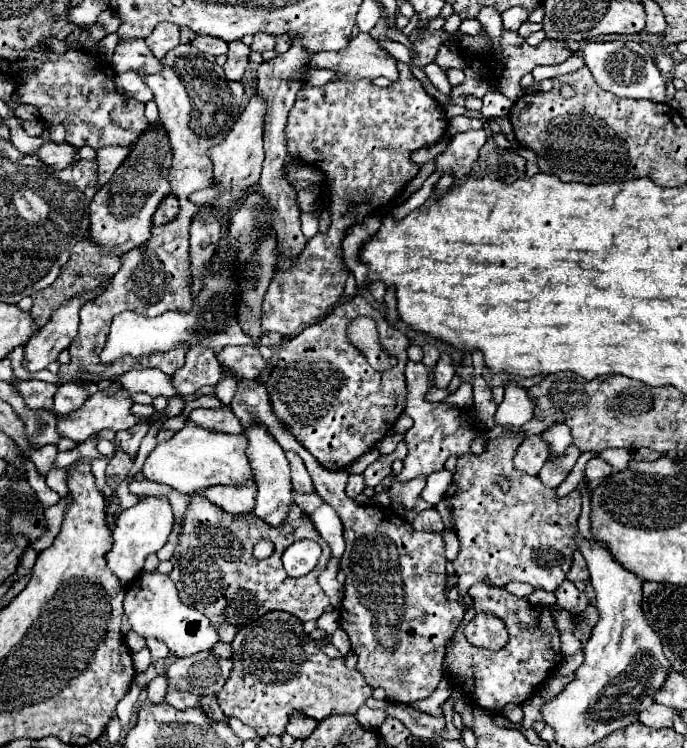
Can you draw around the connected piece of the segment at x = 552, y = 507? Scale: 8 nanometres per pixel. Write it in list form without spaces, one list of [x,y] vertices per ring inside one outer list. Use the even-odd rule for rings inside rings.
[[[499,436],[489,442],[487,450],[481,456],[467,454],[457,460],[457,468],[453,474],[453,482],[445,494],[447,504],[453,508],[455,516],[455,532],[459,538],[459,556],[453,562],[455,572],[459,576],[459,594],[465,596],[467,590],[485,578],[489,578],[495,586],[505,586],[509,580],[529,582],[535,588],[543,588],[547,592],[555,592],[561,582],[567,580],[567,572],[571,568],[571,554],[577,550],[575,546],[575,530],[577,518],[581,512],[581,496],[579,492],[571,492],[565,498],[555,498],[555,490],[545,488],[539,476],[529,476],[513,466],[513,456],[517,452],[517,444],[523,436]],[[497,478],[509,480],[509,490],[505,492]]]

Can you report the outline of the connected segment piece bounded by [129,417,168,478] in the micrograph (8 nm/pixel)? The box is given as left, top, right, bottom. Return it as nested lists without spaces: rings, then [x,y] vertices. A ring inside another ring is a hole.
[[[162,417],[160,420],[154,422],[150,425],[149,432],[147,436],[142,440],[137,456],[133,462],[132,469],[129,471],[129,477],[132,478],[136,473],[138,473],[145,463],[147,456],[156,447],[156,435],[161,428],[162,424],[168,419],[168,417]]]

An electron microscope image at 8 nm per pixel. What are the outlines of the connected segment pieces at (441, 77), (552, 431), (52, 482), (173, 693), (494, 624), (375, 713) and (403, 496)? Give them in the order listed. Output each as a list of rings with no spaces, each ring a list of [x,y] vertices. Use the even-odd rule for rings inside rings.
[[[431,62],[431,64],[423,66],[423,72],[427,74],[427,78],[431,80],[431,84],[433,84],[437,90],[441,90],[443,94],[449,94],[449,92],[451,92],[451,84],[447,82],[445,72],[443,72],[435,62]]]
[[[553,424],[553,428],[549,428],[547,432],[541,432],[541,438],[547,440],[549,462],[557,460],[557,458],[563,458],[567,448],[573,444],[571,430],[565,424]]]
[[[69,467],[53,469],[47,476],[47,486],[53,488],[61,497],[64,497],[68,491],[63,491],[63,482],[67,480]]]
[[[169,686],[167,702],[169,702],[171,706],[175,706],[177,710],[183,710],[183,708],[203,708],[203,706],[201,706],[201,696],[195,696],[195,694],[191,694],[191,692],[181,692],[181,690],[171,688],[171,686]]]
[[[477,614],[475,620],[465,626],[465,636],[473,646],[489,650],[499,650],[507,642],[505,624],[493,614]]]
[[[361,706],[355,716],[357,716],[359,724],[363,724],[365,728],[379,728],[383,724],[383,720],[387,718],[385,710],[371,710],[367,706]]]
[[[391,476],[391,488],[389,488],[389,498],[391,502],[399,502],[405,506],[405,510],[411,510],[415,502],[419,500],[419,494],[425,486],[425,476],[417,476],[407,482],[399,482],[397,476]]]

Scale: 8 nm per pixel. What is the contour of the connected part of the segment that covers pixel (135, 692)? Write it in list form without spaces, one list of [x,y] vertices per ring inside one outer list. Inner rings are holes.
[[[131,684],[131,688],[129,688],[127,696],[123,698],[123,702],[117,704],[117,718],[119,718],[121,728],[123,728],[125,732],[131,728],[130,718],[133,713],[135,702],[137,702],[137,698],[139,698],[139,692],[141,692],[141,688],[139,688],[137,684]]]

